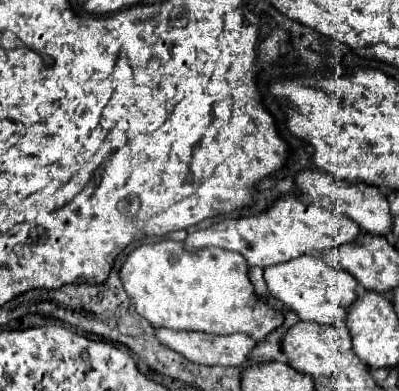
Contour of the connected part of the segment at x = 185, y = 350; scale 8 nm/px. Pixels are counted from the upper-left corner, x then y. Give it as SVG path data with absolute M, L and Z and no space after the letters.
M157 329L159 341L181 353L193 363L203 365L223 365L223 367L239 367L243 365L253 347L257 345L245 333L241 335L207 335L207 333L191 333L191 331L171 331Z

